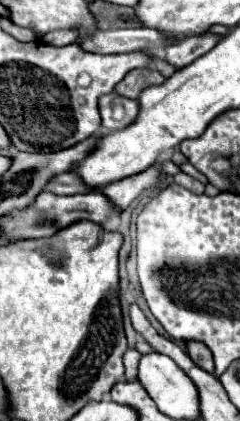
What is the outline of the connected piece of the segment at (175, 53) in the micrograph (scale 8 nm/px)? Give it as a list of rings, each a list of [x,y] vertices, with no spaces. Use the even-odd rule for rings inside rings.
[[[202,33],[202,35],[190,35],[170,47],[166,47],[166,53],[164,53],[164,59],[172,65],[176,65],[178,69],[180,67],[186,67],[190,65],[192,61],[196,61],[198,57],[202,57],[204,53],[208,53],[218,41],[222,39],[222,35],[214,35],[214,33]]]

